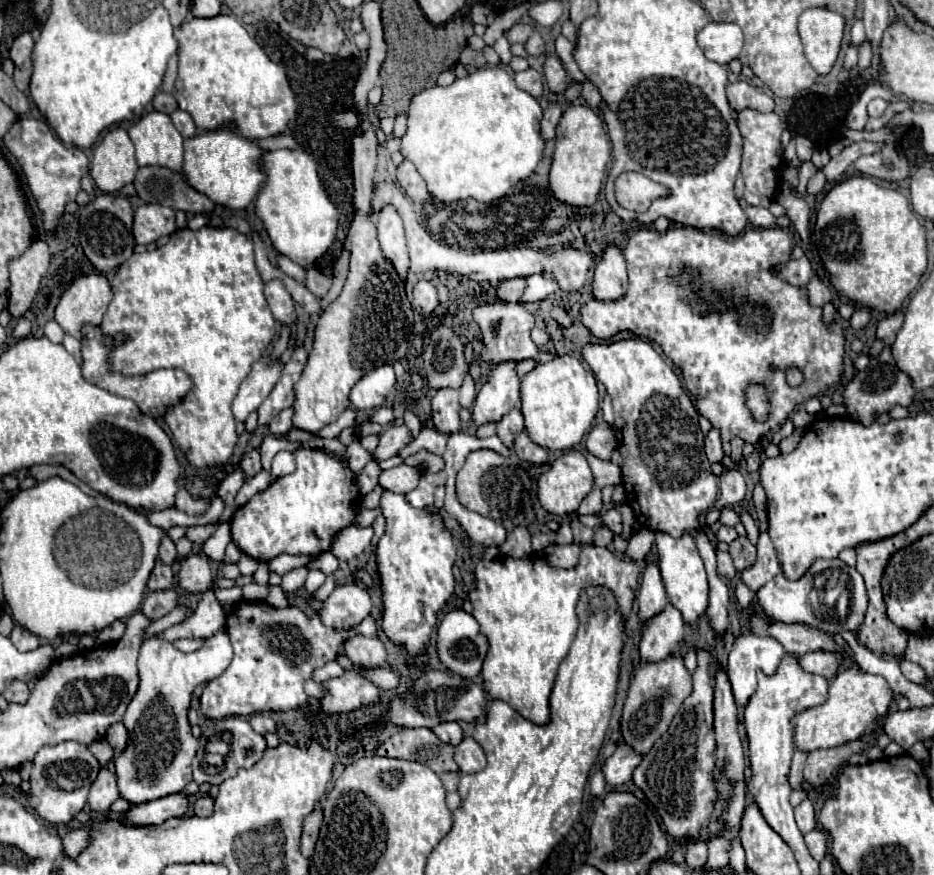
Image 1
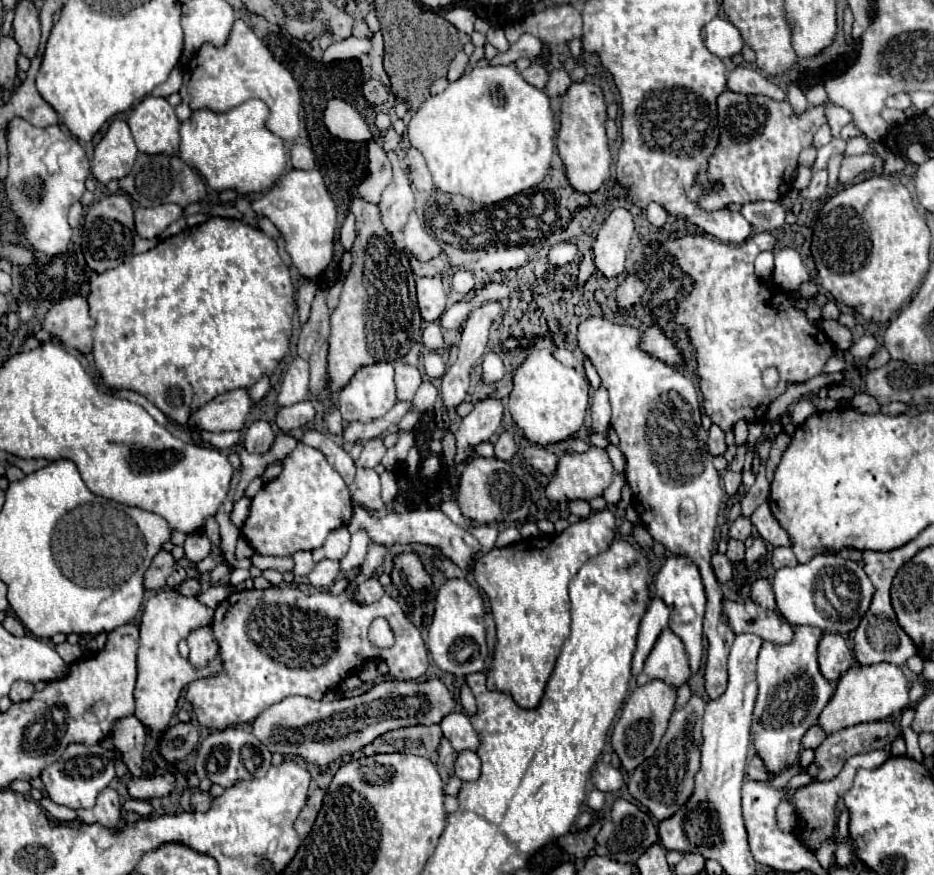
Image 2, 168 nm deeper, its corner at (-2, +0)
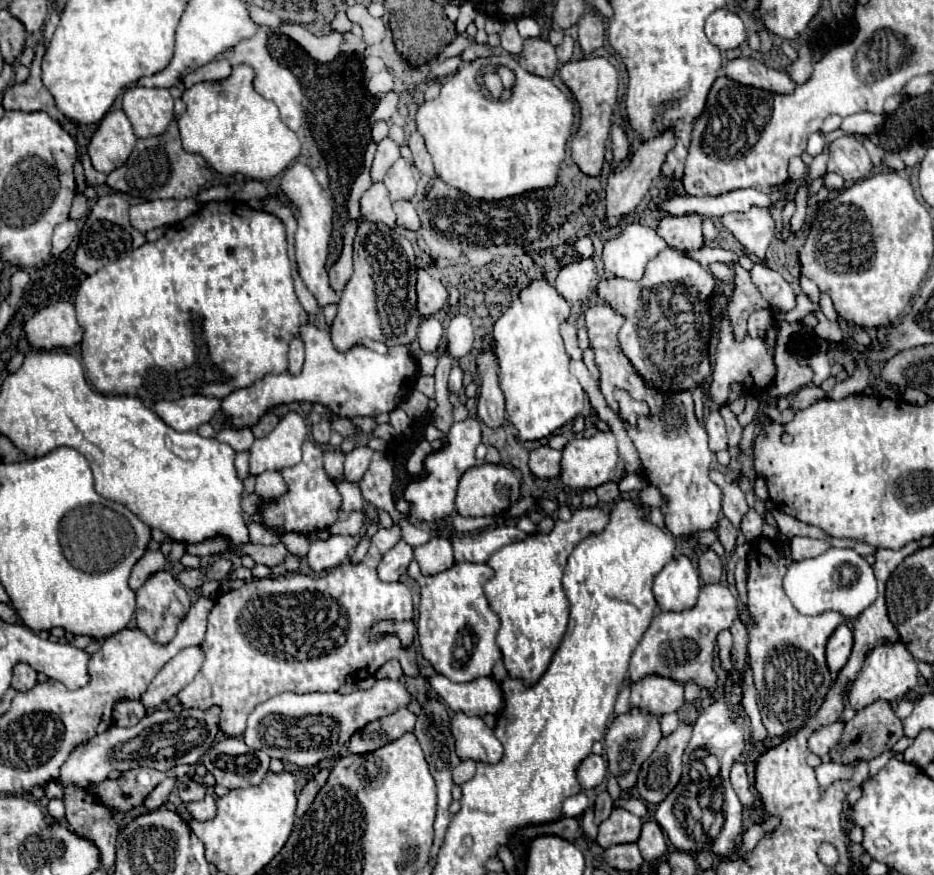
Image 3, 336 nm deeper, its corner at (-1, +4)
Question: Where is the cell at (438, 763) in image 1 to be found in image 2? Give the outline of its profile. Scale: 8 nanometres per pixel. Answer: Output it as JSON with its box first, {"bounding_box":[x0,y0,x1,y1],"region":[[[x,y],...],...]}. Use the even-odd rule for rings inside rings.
{"bounding_box":[364,725,442,763],"region":[[[438,725],[404,727],[404,729],[388,731],[382,737],[374,739],[368,747],[364,747],[364,755],[412,753],[412,755],[428,759],[434,753],[434,761],[432,763],[438,763],[440,741],[442,741],[442,731],[440,731]]]}

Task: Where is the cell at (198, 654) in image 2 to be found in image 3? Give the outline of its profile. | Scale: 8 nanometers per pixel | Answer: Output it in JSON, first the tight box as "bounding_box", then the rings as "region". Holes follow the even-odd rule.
{"bounding_box":[139,647,203,709],"region":[[[187,647],[183,649],[175,659],[163,667],[163,671],[151,681],[147,691],[139,697],[145,709],[155,709],[163,701],[169,701],[173,695],[177,695],[199,671],[203,663],[201,647]]]}

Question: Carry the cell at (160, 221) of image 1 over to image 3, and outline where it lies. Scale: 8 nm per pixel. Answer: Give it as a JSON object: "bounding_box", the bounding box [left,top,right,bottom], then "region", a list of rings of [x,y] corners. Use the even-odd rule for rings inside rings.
{"bounding_box":[129,199,197,233],"region":[[[157,199],[157,201],[147,201],[141,205],[133,205],[129,211],[131,225],[147,233],[155,227],[165,227],[165,225],[175,225],[189,215],[197,211],[197,201],[195,199]]]}

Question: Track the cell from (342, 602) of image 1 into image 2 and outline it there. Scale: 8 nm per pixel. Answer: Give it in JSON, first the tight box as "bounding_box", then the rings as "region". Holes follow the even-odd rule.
{"bounding_box":[352,577,384,605],"region":[[[370,577],[368,581],[356,585],[356,589],[352,591],[352,599],[354,599],[358,605],[376,603],[382,595],[384,595],[384,589],[382,589],[382,585],[378,583],[378,579],[374,579],[374,577]]]}

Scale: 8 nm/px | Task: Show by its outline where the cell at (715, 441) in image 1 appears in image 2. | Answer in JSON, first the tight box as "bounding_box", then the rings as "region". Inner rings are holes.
{"bounding_box":[708,425,726,455],"region":[[[718,425],[710,427],[710,437],[708,437],[708,447],[712,455],[724,455],[726,451],[726,443],[724,443],[724,431],[720,431]]]}

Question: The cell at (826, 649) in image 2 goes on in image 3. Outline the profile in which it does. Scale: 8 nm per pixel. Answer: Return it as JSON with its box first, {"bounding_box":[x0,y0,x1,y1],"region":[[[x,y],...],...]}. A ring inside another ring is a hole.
{"bounding_box":[827,625,853,677],"region":[[[839,625],[827,643],[827,665],[833,677],[845,667],[853,649],[853,633],[847,625]]]}

